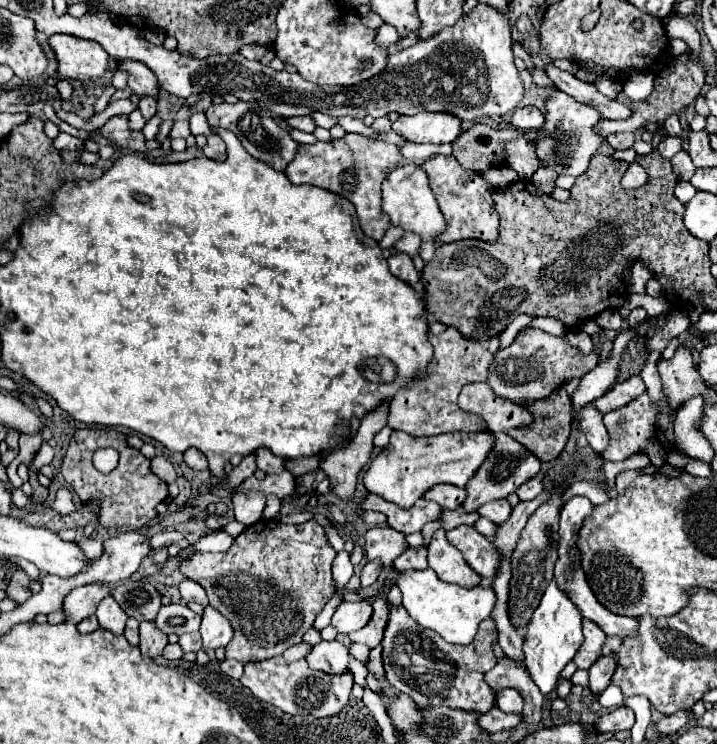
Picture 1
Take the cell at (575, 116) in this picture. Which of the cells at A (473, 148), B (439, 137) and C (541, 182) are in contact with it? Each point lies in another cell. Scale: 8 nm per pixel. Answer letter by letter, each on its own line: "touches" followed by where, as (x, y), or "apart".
A: touches (537, 136)
B: apart
C: touches (551, 169)

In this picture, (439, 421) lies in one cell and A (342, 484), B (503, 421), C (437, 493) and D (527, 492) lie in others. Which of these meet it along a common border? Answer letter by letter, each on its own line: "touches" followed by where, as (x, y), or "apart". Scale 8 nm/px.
A: touches (388, 412)
B: touches (470, 411)
C: apart
D: apart

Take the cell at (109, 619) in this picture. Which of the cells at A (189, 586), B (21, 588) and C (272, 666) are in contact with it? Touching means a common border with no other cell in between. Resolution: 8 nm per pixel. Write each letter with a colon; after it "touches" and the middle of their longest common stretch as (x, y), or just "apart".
A: apart
B: apart
C: apart

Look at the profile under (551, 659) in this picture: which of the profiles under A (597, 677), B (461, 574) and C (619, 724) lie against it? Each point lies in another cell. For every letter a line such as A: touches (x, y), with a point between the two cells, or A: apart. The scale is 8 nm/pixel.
A: apart
B: apart
C: apart

